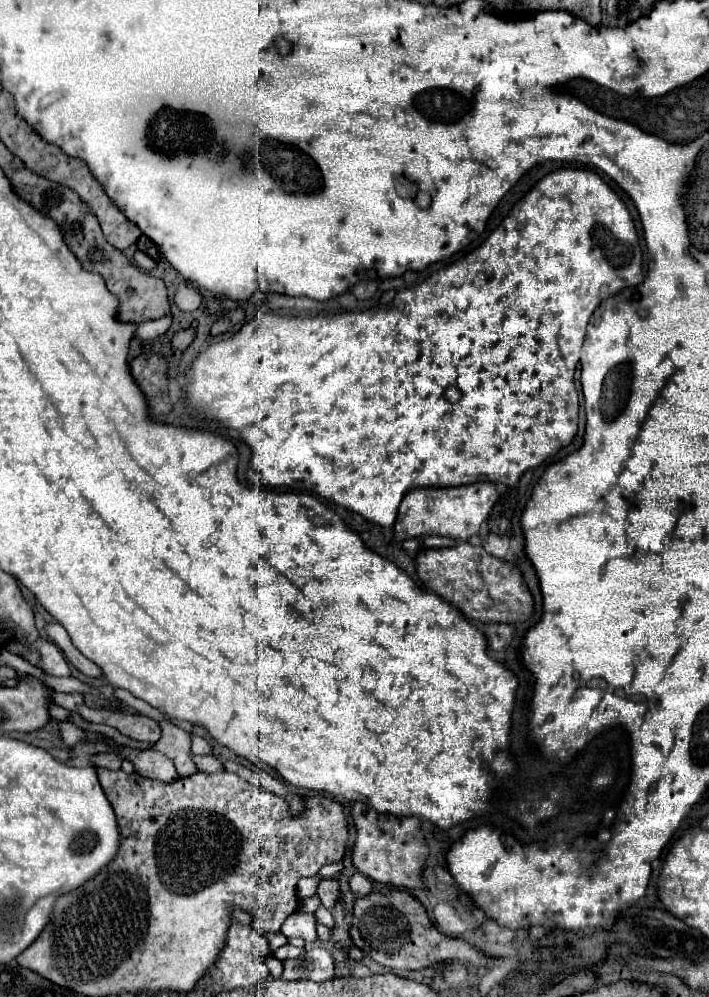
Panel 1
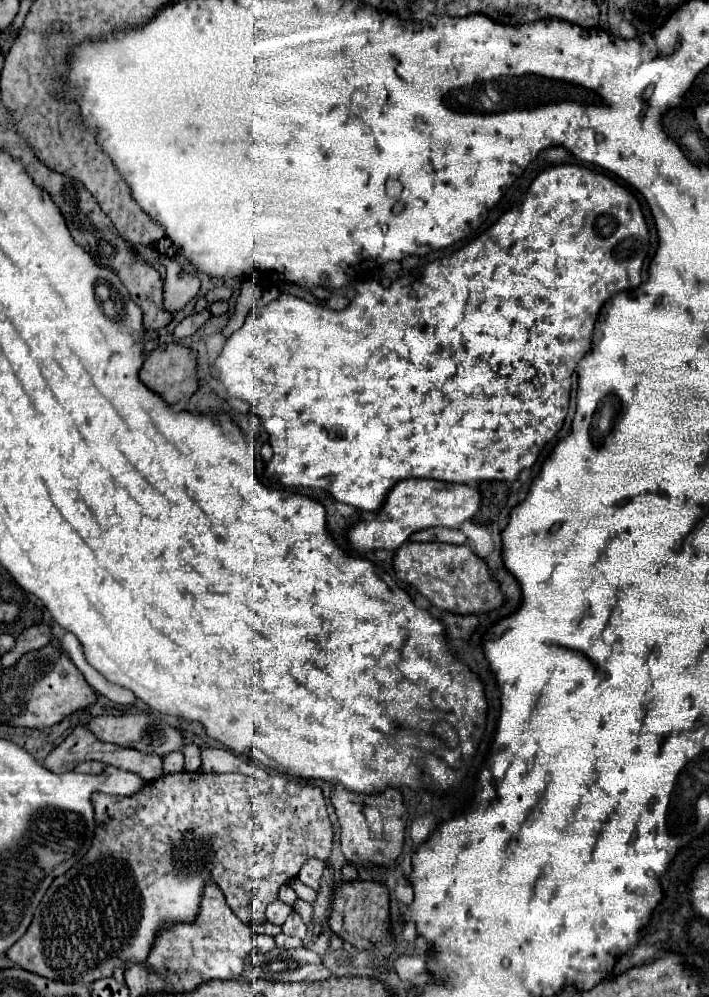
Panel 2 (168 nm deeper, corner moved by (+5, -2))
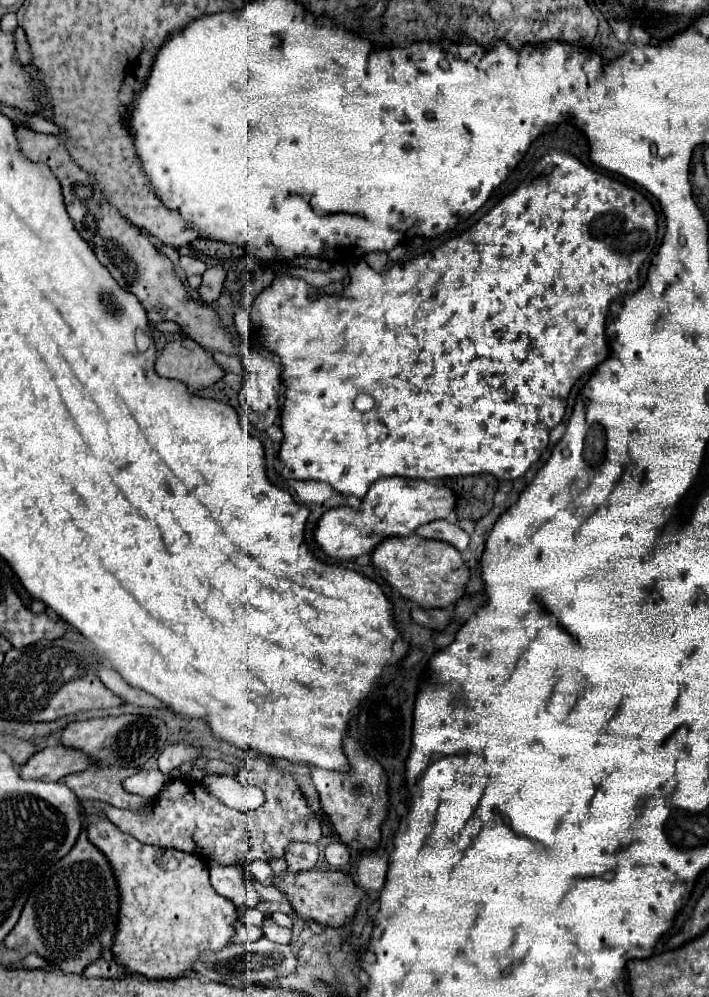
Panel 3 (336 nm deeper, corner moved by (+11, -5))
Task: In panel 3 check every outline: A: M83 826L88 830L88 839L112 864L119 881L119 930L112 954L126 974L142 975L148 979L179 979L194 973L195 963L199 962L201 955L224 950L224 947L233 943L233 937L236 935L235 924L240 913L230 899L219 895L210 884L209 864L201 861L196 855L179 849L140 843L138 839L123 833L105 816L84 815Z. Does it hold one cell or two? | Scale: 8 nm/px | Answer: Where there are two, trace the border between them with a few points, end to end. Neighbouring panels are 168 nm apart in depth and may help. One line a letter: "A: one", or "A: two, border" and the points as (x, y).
A: one

